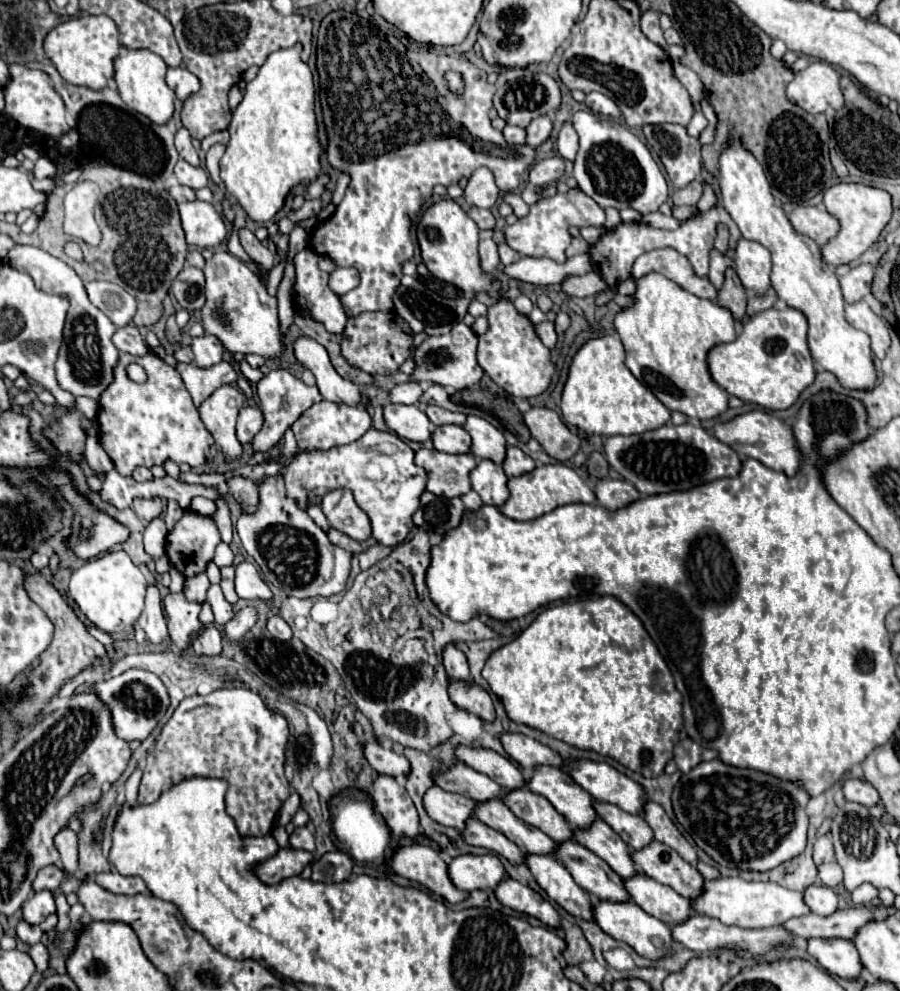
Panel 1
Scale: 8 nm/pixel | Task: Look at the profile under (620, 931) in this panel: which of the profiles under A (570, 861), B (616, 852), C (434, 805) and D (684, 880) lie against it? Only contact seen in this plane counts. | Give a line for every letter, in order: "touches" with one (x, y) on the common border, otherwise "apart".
A: touches (611, 900)
B: apart
C: apart
D: apart

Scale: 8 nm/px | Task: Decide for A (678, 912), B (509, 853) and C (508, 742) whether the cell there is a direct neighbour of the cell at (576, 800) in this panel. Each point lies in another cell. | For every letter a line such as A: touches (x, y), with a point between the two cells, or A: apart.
A: apart
B: apart
C: touches (542, 764)

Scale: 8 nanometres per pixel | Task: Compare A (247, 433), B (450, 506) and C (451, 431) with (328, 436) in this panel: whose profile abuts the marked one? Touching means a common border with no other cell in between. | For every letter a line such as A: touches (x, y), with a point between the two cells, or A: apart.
A: apart
B: apart
C: apart

